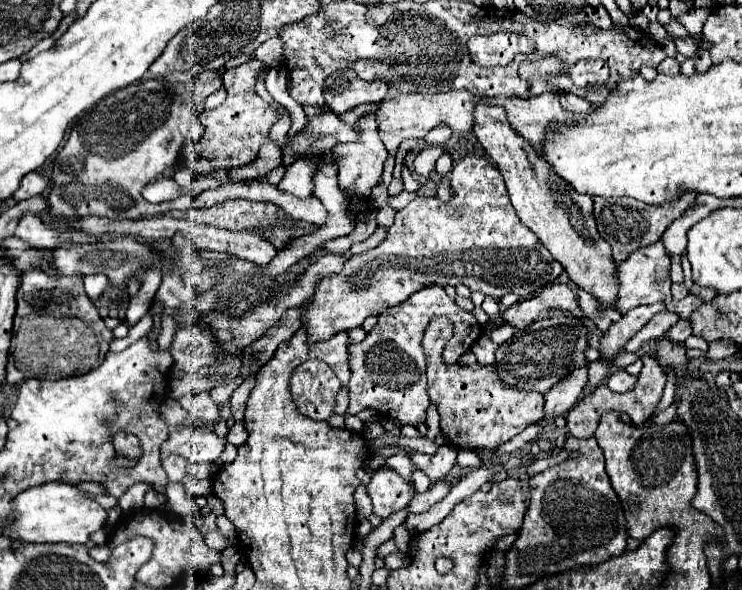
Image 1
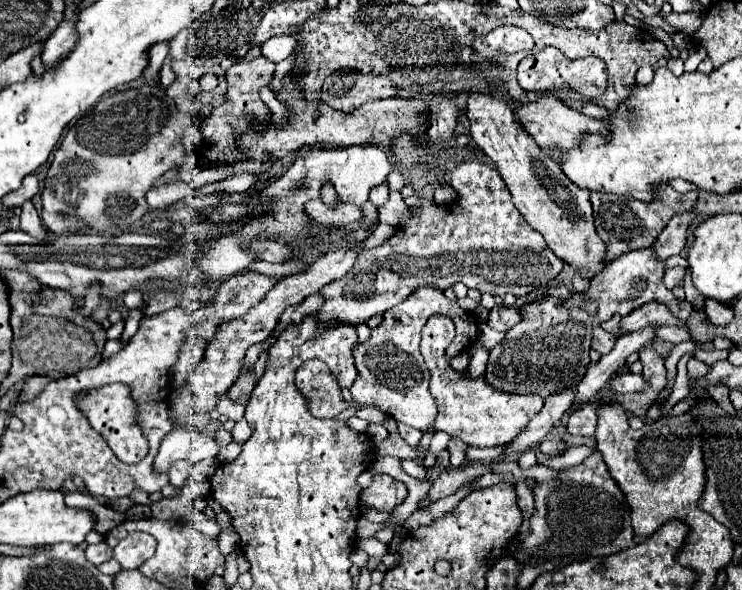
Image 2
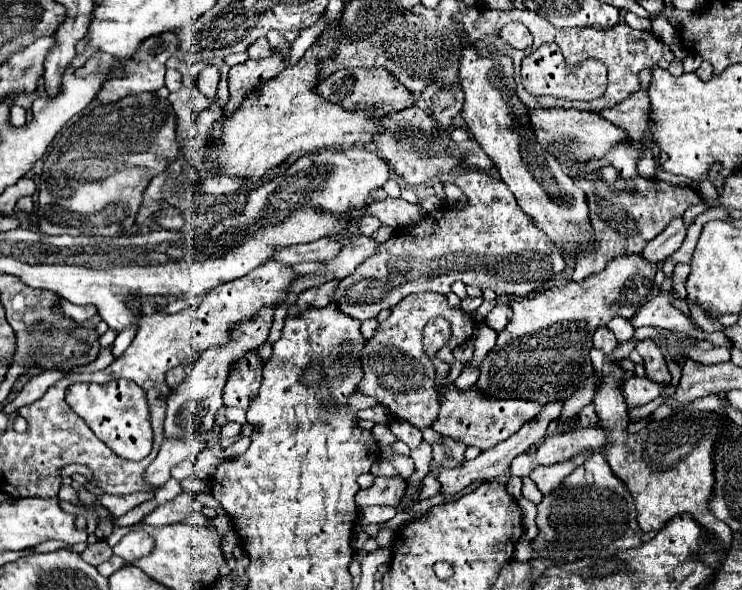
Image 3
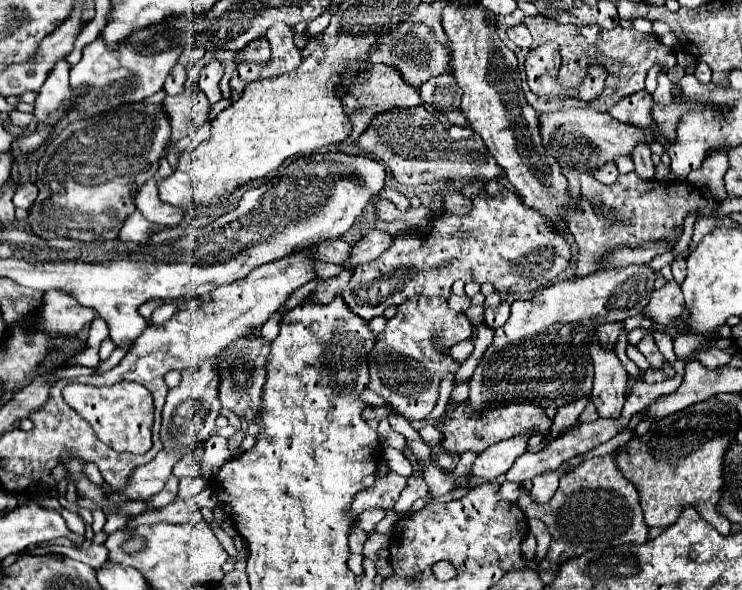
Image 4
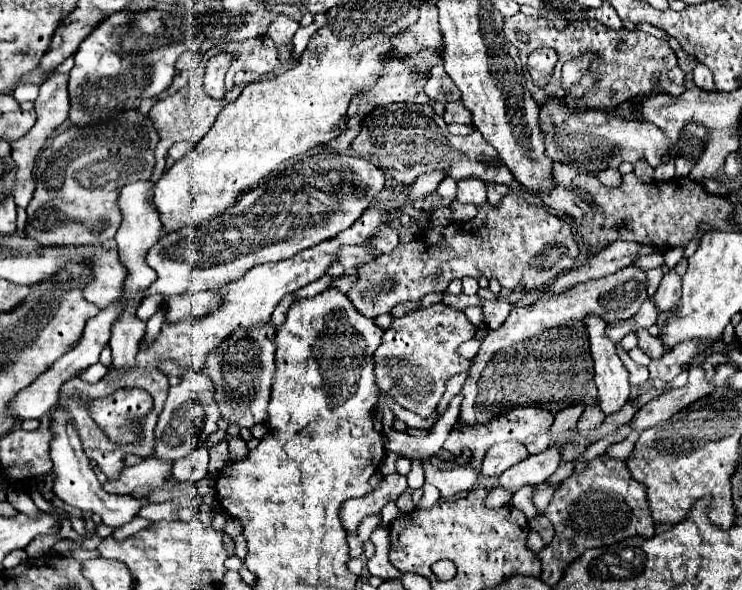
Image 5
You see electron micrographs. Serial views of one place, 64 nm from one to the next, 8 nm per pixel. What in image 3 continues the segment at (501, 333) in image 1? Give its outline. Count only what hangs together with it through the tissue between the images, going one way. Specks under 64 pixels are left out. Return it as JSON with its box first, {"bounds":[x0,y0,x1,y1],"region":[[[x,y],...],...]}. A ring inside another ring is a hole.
{"bounds":[464,322,498,366],"region":[[[484,322],[478,324],[476,330],[474,330],[474,346],[476,346],[474,356],[472,356],[472,360],[464,362],[464,366],[480,366],[480,362],[484,360],[488,350],[492,350],[492,346],[496,342],[496,336],[498,336],[496,330],[488,328]]]}

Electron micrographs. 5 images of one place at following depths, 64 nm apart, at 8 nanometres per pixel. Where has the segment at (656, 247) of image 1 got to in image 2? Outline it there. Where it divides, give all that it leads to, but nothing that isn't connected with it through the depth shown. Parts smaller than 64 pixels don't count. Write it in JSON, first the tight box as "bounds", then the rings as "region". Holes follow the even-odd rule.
{"bounds":[484,250,693,400],"region":[[[636,250],[608,262],[586,292],[572,292],[568,300],[546,296],[542,302],[528,304],[520,310],[522,320],[512,326],[504,340],[490,350],[484,380],[506,394],[536,394],[546,400],[550,394],[564,392],[576,386],[590,364],[590,330],[614,314],[626,316],[632,308],[658,300],[681,320],[686,321],[693,311],[688,301],[676,299],[662,284],[664,264],[658,262],[652,250]]]}

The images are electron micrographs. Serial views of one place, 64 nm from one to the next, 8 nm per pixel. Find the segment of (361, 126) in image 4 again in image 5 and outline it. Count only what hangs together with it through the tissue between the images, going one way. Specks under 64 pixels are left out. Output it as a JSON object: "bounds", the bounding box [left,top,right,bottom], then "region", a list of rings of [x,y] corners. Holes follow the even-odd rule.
{"bounds":[320,58,430,154],"region":[[[394,58],[392,62],[388,62],[388,70],[384,70],[384,74],[380,76],[380,82],[376,82],[376,86],[372,86],[370,90],[362,90],[362,94],[352,100],[352,104],[349,105],[347,110],[345,120],[346,128],[344,128],[344,132],[342,132],[338,138],[322,144],[320,150],[322,150],[322,152],[328,152],[328,154],[346,154],[350,142],[360,133],[360,124],[362,124],[364,114],[368,114],[368,112],[374,110],[376,106],[384,106],[384,104],[390,104],[390,102],[428,104],[430,98],[428,98],[426,92],[424,92],[424,84],[428,82],[428,78],[430,78],[428,72],[414,72],[404,58]]]}

